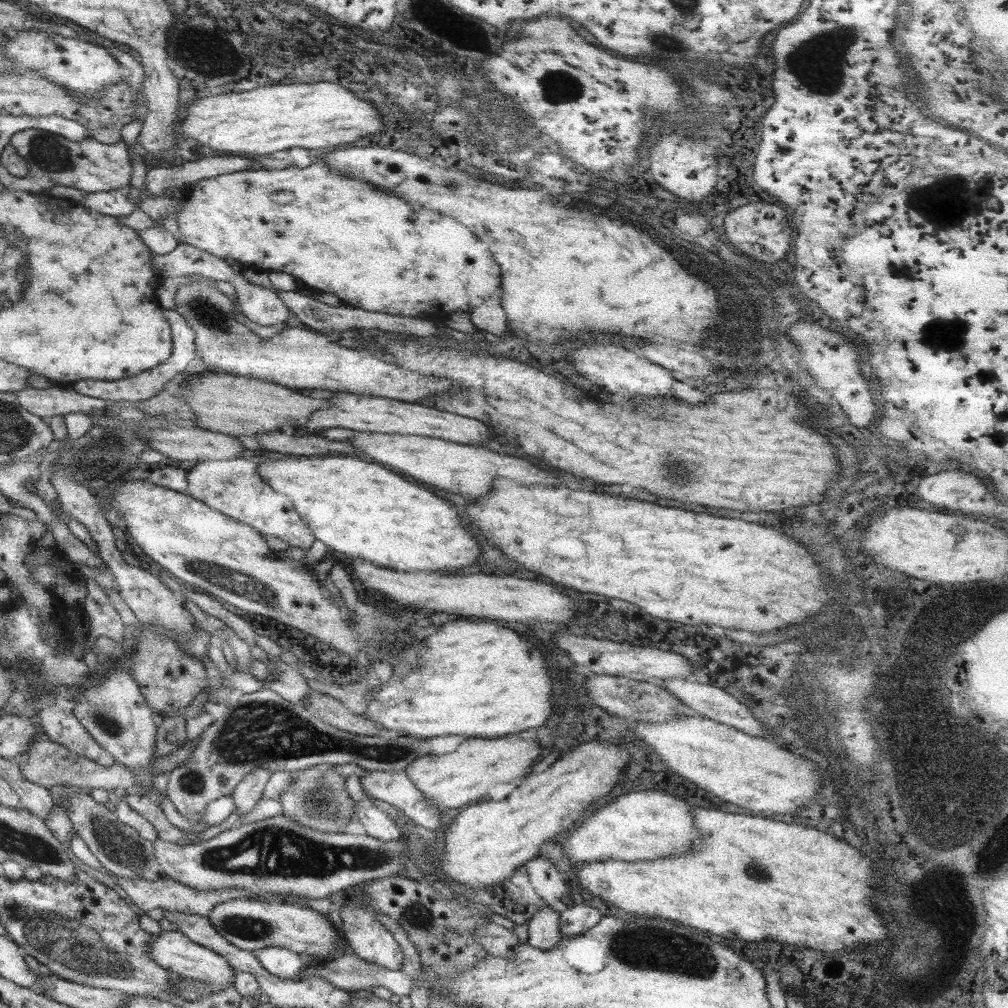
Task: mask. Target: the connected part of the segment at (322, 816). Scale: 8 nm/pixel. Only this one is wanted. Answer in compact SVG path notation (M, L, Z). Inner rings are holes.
M328 763L292 772L292 775L293 783L280 795L281 814L312 830L345 833L346 826L354 820L356 803L345 787L345 777Z

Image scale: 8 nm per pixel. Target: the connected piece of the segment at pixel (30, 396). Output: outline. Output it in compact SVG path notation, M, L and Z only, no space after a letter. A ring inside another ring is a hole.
M29 387L12 394L16 396L22 408L26 408L30 414L43 419L77 412L98 415L106 410L104 400L78 394L73 389L62 388L61 390L51 387L46 390L36 390L36 388Z

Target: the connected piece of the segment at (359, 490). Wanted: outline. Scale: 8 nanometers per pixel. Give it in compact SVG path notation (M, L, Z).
M277 454L268 463L261 463L257 458L258 474L275 491L287 496L301 516L304 524L310 528L312 535L328 548L342 552L348 557L363 558L378 566L388 564L388 568L400 572L448 572L456 574L458 568L466 568L476 562L482 554L480 544L474 540L462 518L456 516L456 508L446 500L438 498L430 490L422 488L416 482L408 482L400 474L386 470L378 464L354 460L354 458L305 458L282 456Z

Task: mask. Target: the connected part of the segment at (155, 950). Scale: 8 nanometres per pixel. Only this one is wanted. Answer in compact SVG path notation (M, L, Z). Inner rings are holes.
M162 930L158 937L152 937L152 941L148 943L148 956L170 973L205 982L213 992L234 987L236 970L228 960L204 946L192 943L183 933Z

